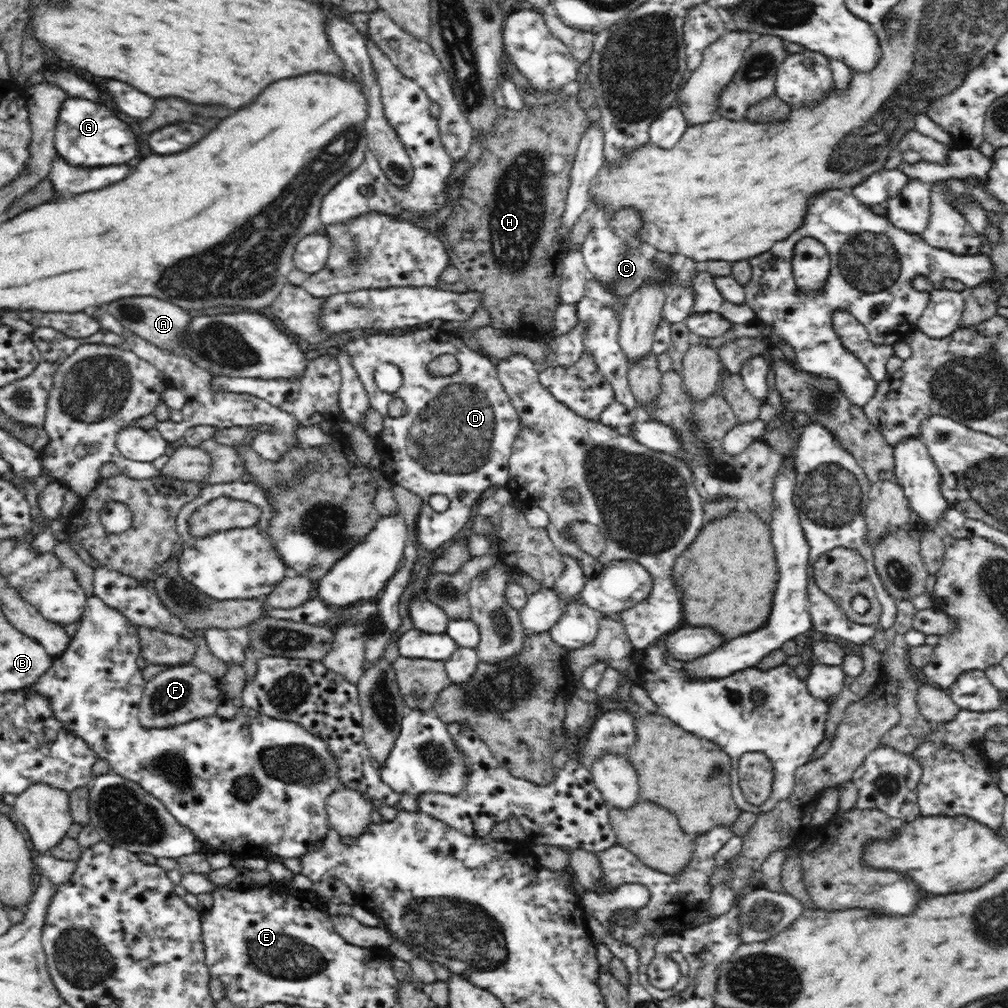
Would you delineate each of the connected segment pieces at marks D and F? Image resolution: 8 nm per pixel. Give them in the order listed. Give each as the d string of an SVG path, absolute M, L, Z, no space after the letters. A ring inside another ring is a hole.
M430 326L397 334L385 331L352 338L346 342L344 348L350 353L352 363L364 383L369 404L378 410L384 420L383 431L374 438L377 452L381 455L380 470L392 484L406 488L422 499L423 506L415 522L417 536L425 548L433 552L438 546L442 546L443 542L452 540L464 528L466 522L472 518L472 508L484 493L507 486L510 480L512 444L521 432L520 415L500 382L497 367L490 362L488 356L472 350L453 333ZM441 354L457 356L461 365L460 371L449 376L431 374L430 364ZM382 363L396 364L402 372L401 388L396 392L382 392L375 381L376 367ZM396 396L402 398L407 406L407 413L399 420L388 415L388 404ZM458 488L466 489L467 495L463 499L456 495ZM434 494L442 494L448 498L450 504L447 510L436 512L429 506L428 500Z
M192 663L168 667L145 681L139 704L139 722L143 727L162 730L197 719L217 716L224 694L218 688L219 680Z

